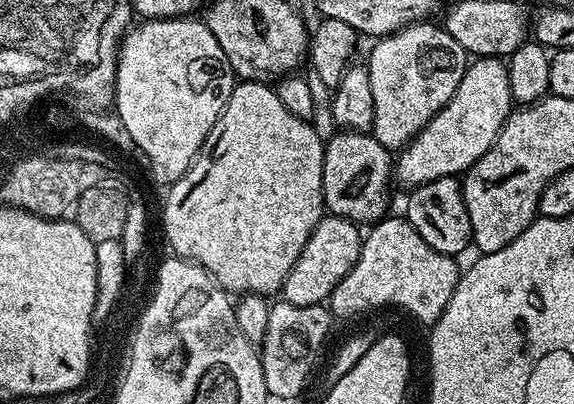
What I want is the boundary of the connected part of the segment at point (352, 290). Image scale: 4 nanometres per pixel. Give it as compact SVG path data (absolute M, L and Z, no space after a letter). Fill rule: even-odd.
M385 216L363 235L364 243L358 256L358 264L342 276L342 284L334 288L328 297L327 307L333 319L352 318L379 306L397 306L413 314L420 322L437 322L454 296L454 288L460 282L462 266L451 254L434 252L422 236L408 223L407 217Z

